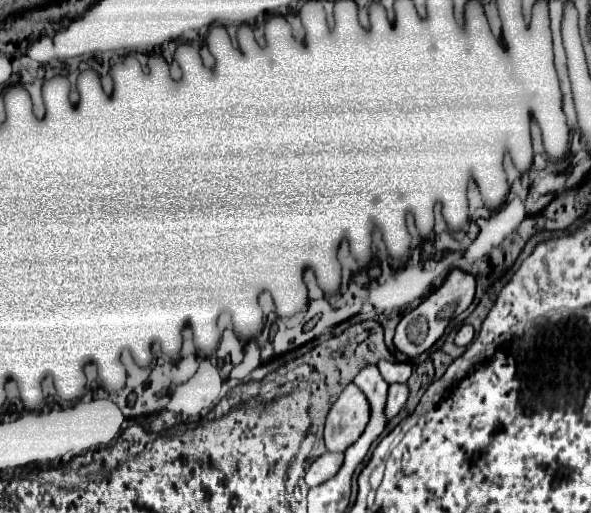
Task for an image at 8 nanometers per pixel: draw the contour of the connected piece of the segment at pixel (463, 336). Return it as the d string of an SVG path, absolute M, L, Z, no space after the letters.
M463 325L463 327L459 329L457 337L455 337L455 343L461 345L461 347L467 347L467 345L473 341L473 335L475 335L473 327L471 327L471 325Z

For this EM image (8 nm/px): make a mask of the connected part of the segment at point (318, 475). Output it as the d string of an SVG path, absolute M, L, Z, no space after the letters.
M327 451L321 457L317 457L311 463L311 467L309 467L307 475L305 475L307 487L317 487L317 485L325 483L327 479L331 479L339 471L341 463L343 463L343 453L329 453Z

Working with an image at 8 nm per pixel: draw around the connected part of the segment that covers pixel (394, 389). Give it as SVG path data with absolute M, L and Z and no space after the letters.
M395 383L395 385L389 387L387 405L385 405L385 417L387 417L387 419L393 419L393 417L403 409L403 405L405 405L405 401L407 401L407 395L409 395L407 385Z

